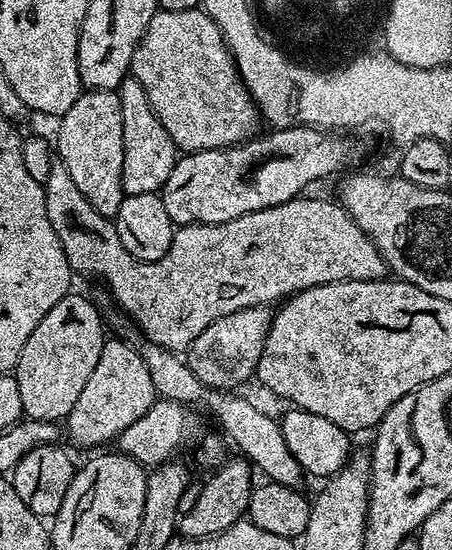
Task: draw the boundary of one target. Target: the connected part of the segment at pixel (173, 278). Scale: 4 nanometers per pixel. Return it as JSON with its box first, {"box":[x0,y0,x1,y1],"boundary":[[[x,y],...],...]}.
{"box":[42,159,389,351],"boundary":[[[53,159],[50,163],[48,178],[42,184],[44,186],[44,198],[46,199],[46,215],[50,219],[50,227],[54,227],[54,235],[58,235],[58,243],[62,243],[62,251],[66,251],[66,259],[73,274],[80,276],[81,273],[84,277],[97,277],[112,292],[117,307],[149,337],[147,340],[151,344],[160,345],[162,348],[173,351],[187,350],[188,346],[194,343],[194,339],[198,339],[198,335],[202,335],[202,331],[206,331],[206,327],[210,327],[210,323],[214,323],[214,319],[222,319],[222,315],[230,315],[230,311],[242,311],[246,307],[254,307],[255,305],[271,306],[272,301],[277,300],[276,302],[279,302],[281,299],[287,299],[293,293],[301,293],[304,289],[310,287],[329,285],[339,281],[383,281],[389,272],[388,264],[382,259],[378,247],[374,247],[374,243],[362,231],[362,227],[358,227],[358,223],[354,223],[354,219],[344,210],[344,206],[335,200],[332,200],[333,202],[323,201],[320,197],[301,195],[292,201],[282,203],[278,207],[247,213],[238,219],[230,219],[226,223],[181,225],[173,232],[170,251],[166,251],[166,255],[162,255],[162,259],[139,261],[134,259],[134,255],[130,255],[130,251],[126,251],[126,247],[122,247],[122,239],[118,239],[115,224],[109,218],[98,215],[98,211],[94,211],[94,207],[90,207],[90,203],[86,203],[86,195],[82,195],[82,191],[78,191],[74,179],[70,179],[70,171],[66,171],[66,167],[59,159]]]}

